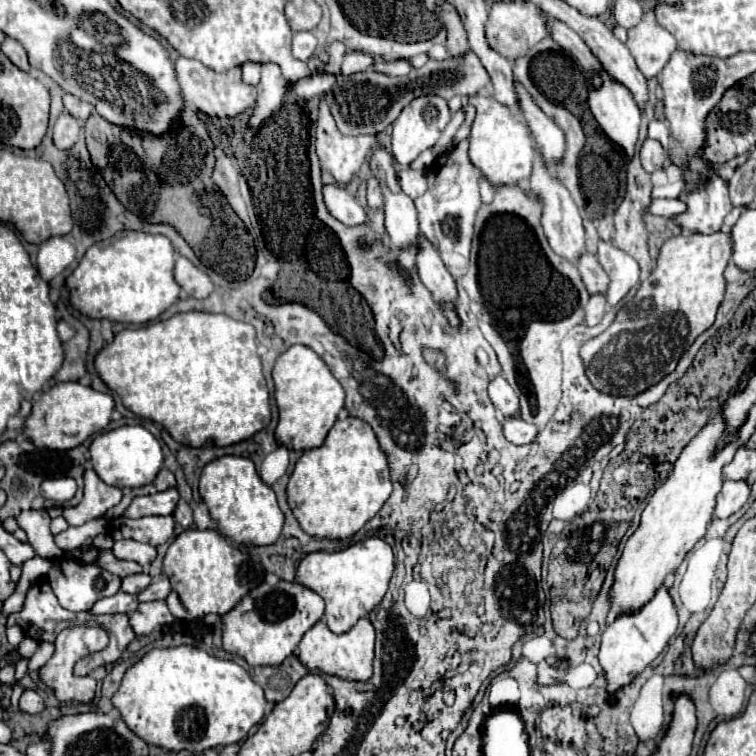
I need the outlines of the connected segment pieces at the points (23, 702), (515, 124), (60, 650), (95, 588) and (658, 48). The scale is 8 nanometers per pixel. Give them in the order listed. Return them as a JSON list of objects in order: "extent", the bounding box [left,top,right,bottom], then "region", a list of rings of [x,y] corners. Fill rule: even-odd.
[{"extent":[19,690,45,714],"region":[[[25,690],[25,692],[21,694],[19,708],[21,708],[21,712],[27,712],[27,714],[39,714],[45,706],[43,706],[43,698],[41,698],[37,692]]]},{"extent":[469,96,533,186],"region":[[[471,96],[471,104],[477,108],[477,120],[473,122],[471,136],[469,136],[469,156],[471,162],[481,170],[481,174],[495,186],[499,184],[515,184],[523,178],[531,176],[533,170],[533,140],[529,136],[529,128],[525,122],[509,112],[505,104],[485,98],[485,96]]]},{"extent":[39,626,109,704],"region":[[[71,626],[71,628],[65,628],[63,632],[59,632],[59,636],[55,640],[55,654],[39,670],[41,682],[47,684],[55,692],[55,696],[57,696],[59,702],[89,704],[95,698],[97,682],[91,676],[75,676],[73,674],[73,666],[75,666],[77,658],[101,652],[101,650],[107,648],[107,644],[109,644],[109,634],[101,626]]]},{"extent":[47,558,121,612],"region":[[[69,558],[53,560],[53,568],[47,574],[47,582],[53,588],[59,604],[65,610],[71,610],[71,612],[89,610],[99,598],[113,596],[121,590],[121,578],[119,576],[113,576],[111,572],[105,572],[99,566],[91,566],[91,564],[85,564],[81,560],[69,560]]]},{"extent":[625,8,677,78],"region":[[[647,8],[643,12],[641,24],[629,28],[625,46],[633,54],[635,64],[643,72],[643,76],[655,78],[669,62],[669,56],[677,50],[677,40],[657,24],[653,8]]]}]

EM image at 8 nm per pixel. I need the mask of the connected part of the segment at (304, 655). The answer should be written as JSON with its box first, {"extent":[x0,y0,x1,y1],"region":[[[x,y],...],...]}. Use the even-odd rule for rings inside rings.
{"extent":[297,618,375,680],"region":[[[361,618],[349,632],[345,632],[345,634],[335,634],[335,632],[331,632],[329,628],[327,628],[327,624],[325,624],[325,620],[319,620],[311,630],[307,630],[305,632],[305,636],[301,638],[301,642],[299,642],[299,646],[297,646],[297,656],[299,656],[299,660],[301,660],[301,664],[305,664],[311,672],[315,672],[315,668],[319,670],[319,672],[325,672],[325,674],[333,674],[333,676],[339,676],[339,678],[345,678],[345,680],[369,680],[371,678],[371,674],[373,674],[373,668],[371,668],[371,664],[373,664],[374,660],[374,649],[375,649],[375,628],[373,628],[373,624],[369,622],[369,618]]]}

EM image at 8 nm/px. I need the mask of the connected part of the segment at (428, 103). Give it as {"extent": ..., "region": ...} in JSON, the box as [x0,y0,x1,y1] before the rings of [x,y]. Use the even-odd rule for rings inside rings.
{"extent":[391,96,451,166],"region":[[[419,96],[411,104],[407,104],[401,110],[399,118],[393,122],[393,138],[391,138],[391,142],[393,142],[393,158],[395,158],[395,162],[399,162],[401,166],[407,166],[423,150],[431,148],[439,140],[439,136],[441,136],[443,128],[447,126],[449,118],[451,116],[449,116],[449,108],[447,108],[447,100],[443,100],[441,96]]]}

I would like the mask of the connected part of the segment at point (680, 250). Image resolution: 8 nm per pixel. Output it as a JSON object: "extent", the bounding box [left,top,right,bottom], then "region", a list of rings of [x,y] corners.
{"extent":[581,230,733,396],"region":[[[721,230],[713,232],[713,234],[683,232],[679,236],[669,238],[659,252],[657,268],[651,272],[651,276],[647,280],[641,282],[633,300],[627,302],[623,306],[623,310],[617,314],[615,324],[611,324],[601,336],[597,336],[581,346],[581,358],[585,362],[591,384],[601,392],[633,396],[633,394],[639,394],[645,388],[657,384],[663,376],[673,372],[681,354],[693,344],[693,340],[701,332],[705,332],[715,322],[715,312],[725,294],[723,270],[729,264],[731,256],[733,256],[731,234],[725,234]]]}

